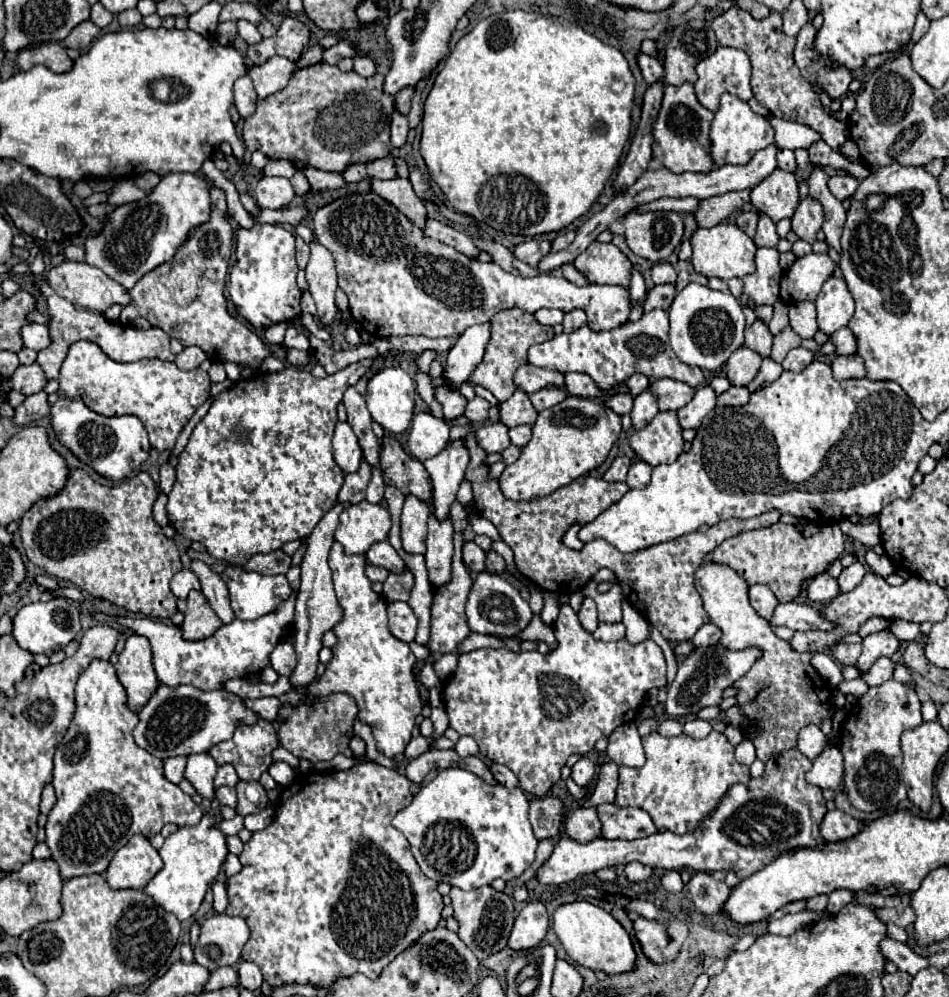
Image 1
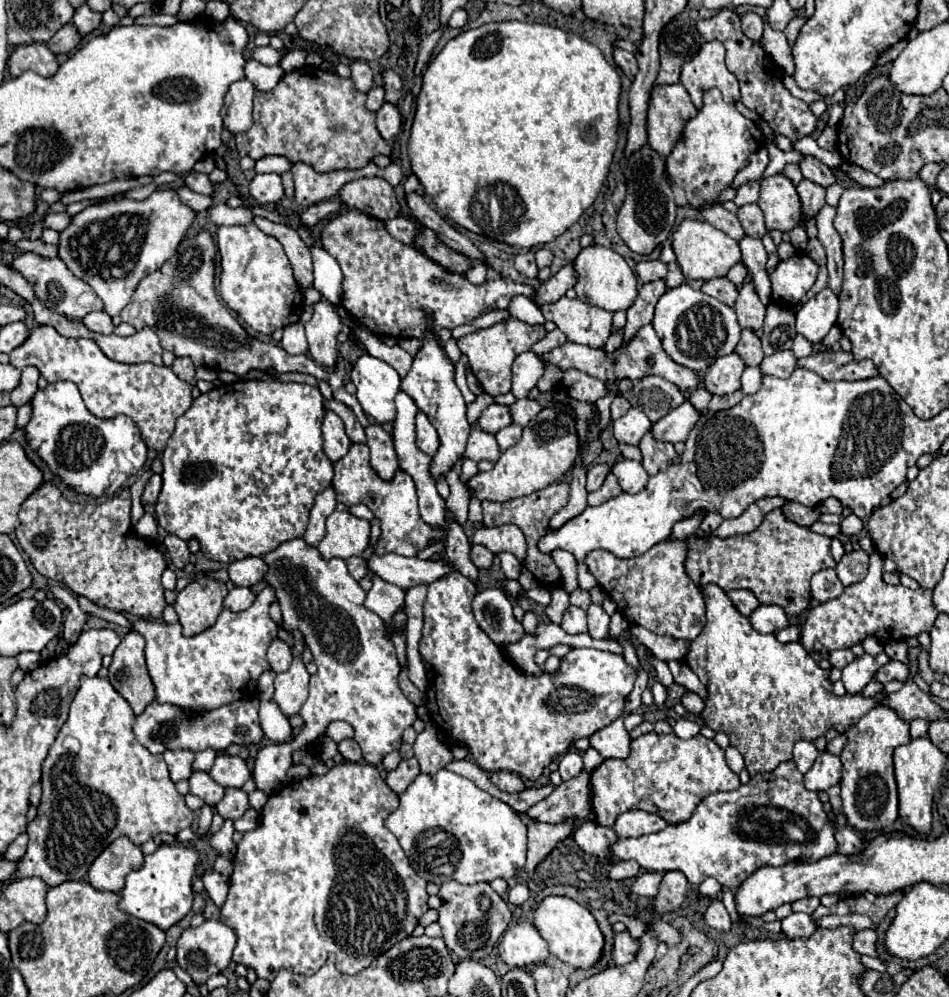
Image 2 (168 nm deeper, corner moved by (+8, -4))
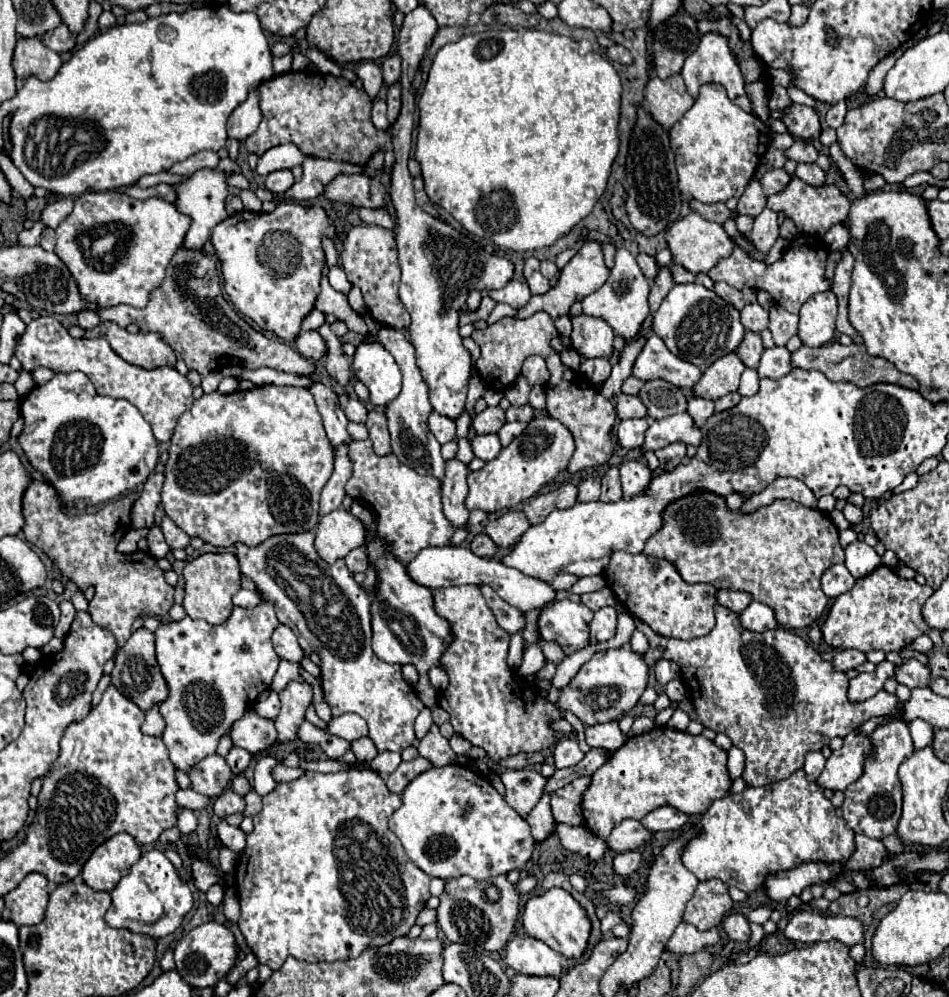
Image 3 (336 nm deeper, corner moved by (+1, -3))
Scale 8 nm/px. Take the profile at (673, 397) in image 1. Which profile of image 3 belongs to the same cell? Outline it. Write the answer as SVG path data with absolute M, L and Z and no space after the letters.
M665 380L645 382L643 402L649 408L651 418L667 418L667 416L687 410L687 400L683 392Z

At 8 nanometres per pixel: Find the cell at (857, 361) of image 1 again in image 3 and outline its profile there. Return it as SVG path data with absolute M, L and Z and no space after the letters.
M833 342L833 344L819 346L819 348L801 346L799 350L795 350L795 352L791 354L791 366L803 368L803 370L817 370L817 372L823 372L823 374L825 374L829 380L833 380L833 382L845 380L845 382L853 382L853 384L859 386L859 388L865 388L865 386L871 386L871 384L877 384L877 382L889 382L889 384L897 384L897 386L903 386L903 388L909 388L909 390L919 390L919 382L917 382L913 376L899 372L899 370L897 370L889 360L885 360L885 358L869 356L863 344L843 346L843 344L839 344L839 342Z

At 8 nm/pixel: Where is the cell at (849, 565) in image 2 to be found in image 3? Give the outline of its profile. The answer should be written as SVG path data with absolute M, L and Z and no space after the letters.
M855 540L845 548L845 566L847 570L855 576L855 578L863 578L867 574L871 574L879 564L881 558L875 552L873 546L865 544L863 540Z

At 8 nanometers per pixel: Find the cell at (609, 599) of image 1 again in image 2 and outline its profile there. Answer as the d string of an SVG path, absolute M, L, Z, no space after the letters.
M590 605L588 609L588 633L592 639L606 639L608 637L608 623L610 615L602 609L602 605Z

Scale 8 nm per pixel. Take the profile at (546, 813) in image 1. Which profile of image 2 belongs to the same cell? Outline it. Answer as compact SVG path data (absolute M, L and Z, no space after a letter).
M582 771L576 779L562 781L546 799L532 805L526 815L540 823L562 823L568 817L576 817L576 825L586 821L592 809L590 795L590 775Z

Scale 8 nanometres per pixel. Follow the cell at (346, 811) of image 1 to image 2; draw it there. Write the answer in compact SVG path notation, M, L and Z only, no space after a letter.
M340 763L334 765L326 775L310 775L306 779L294 781L288 787L284 787L280 793L272 795L268 803L262 809L262 819L260 825L254 831L244 833L242 841L238 843L238 853L234 857L234 873L230 875L230 889L228 889L228 899L220 907L220 921L234 927L238 935L238 945L234 949L234 963L242 963L248 969L254 969L260 979L272 981L280 969L288 969L294 973L302 975L314 975L330 955L334 955L334 965L338 971L346 975L356 975L364 971L372 961L376 961L380 955L384 955L392 945L400 943L402 939L410 937L414 927L418 925L420 917L428 911L428 893L426 893L426 881L418 877L418 873L410 867L408 857L404 855L398 839L394 837L392 831L384 827L384 819L396 811L400 805L398 793L394 793L386 781L380 777L378 769L372 767L370 763Z

